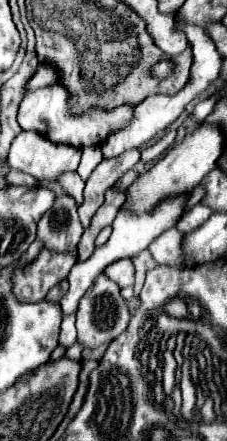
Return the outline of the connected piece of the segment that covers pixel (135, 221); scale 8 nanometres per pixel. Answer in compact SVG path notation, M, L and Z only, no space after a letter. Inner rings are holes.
M176 196L176 198L164 200L164 202L160 202L154 210L144 212L144 214L138 214L138 216L136 216L136 214L128 214L128 212L118 212L118 216L116 216L116 220L114 220L114 224L112 224L114 230L112 230L110 240L108 240L106 244L98 246L88 260L76 262L74 268L70 270L70 276L68 276L70 290L68 290L66 296L60 300L62 314L64 314L64 316L70 316L70 314L76 312L76 308L78 308L78 304L80 304L78 300L80 300L82 294L94 284L94 276L100 274L108 264L112 264L114 260L120 260L120 258L132 258L132 256L136 256L138 252L142 252L144 248L148 248L148 244L150 244L154 238L158 238L164 230L172 228L174 222L182 216L184 200L186 200L186 196Z

